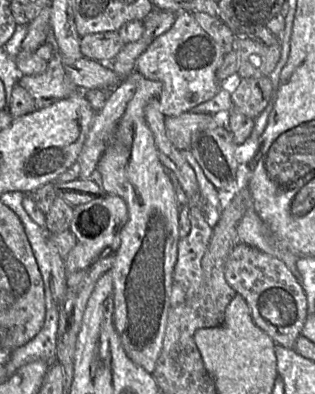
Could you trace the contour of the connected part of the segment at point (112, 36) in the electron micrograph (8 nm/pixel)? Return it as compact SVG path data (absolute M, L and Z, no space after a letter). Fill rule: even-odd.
M106 31L81 37L80 51L87 59L110 63L124 45L118 31Z

